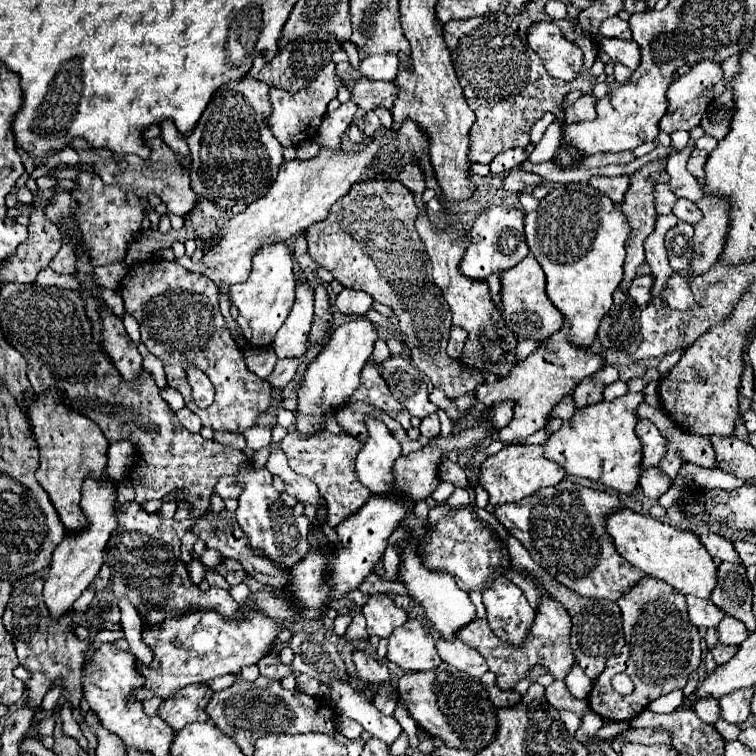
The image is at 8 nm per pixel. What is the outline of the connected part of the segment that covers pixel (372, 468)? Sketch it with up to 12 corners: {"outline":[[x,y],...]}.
{"outline":[[365,417],[369,439],[357,479],[371,495],[391,495],[401,445],[383,421]]}

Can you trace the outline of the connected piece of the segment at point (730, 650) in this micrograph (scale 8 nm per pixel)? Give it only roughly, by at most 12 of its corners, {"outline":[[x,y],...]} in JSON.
{"outline":[[721,645],[711,649],[717,665],[727,663],[735,655],[735,645]]}

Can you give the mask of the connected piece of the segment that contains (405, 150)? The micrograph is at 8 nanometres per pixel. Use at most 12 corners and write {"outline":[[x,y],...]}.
{"outline":[[413,121],[355,153],[285,161],[269,193],[233,215],[191,273],[231,287],[261,247],[327,219],[357,181],[397,179],[415,195]]}

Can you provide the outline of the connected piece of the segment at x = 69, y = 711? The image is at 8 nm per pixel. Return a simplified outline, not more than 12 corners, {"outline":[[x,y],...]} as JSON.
{"outline":[[62,705],[63,732],[74,738],[86,752],[88,741],[73,718],[73,709]]}

